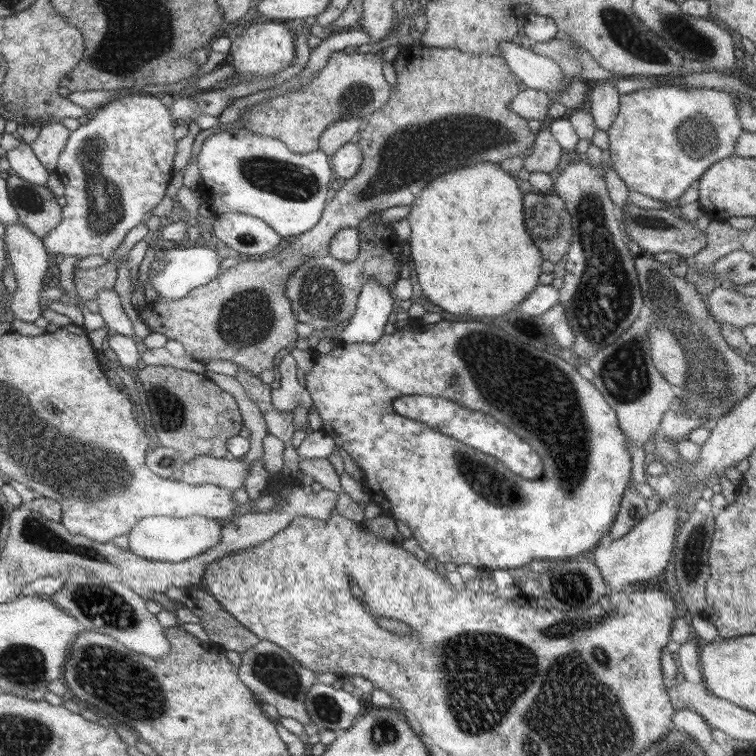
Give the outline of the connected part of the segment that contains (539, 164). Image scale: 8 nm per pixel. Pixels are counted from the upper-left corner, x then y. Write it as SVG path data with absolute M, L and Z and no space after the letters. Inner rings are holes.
M549 129L538 131L538 137L534 140L534 148L522 160L522 167L531 172L543 172L549 174L555 167L561 154L559 143L552 137Z

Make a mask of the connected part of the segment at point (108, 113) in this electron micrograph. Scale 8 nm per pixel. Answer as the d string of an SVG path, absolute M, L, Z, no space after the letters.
M131 94L124 98L117 98L117 100L109 100L106 105L99 107L98 112L89 119L86 124L79 125L79 127L71 131L70 137L66 140L66 145L63 146L63 154L59 155L57 168L53 171L57 178L62 181L64 186L64 198L66 200L65 206L62 208L62 222L56 228L47 233L47 237L43 242L47 245L47 252L53 254L63 254L71 256L79 256L85 258L92 254L99 254L104 259L108 259L110 254L123 242L125 234L134 226L137 226L145 215L150 212L154 206L157 206L164 200L165 186L171 178L171 164L175 158L175 138L173 138L173 126L171 126L171 118L167 108L155 98L155 96L141 96L140 94Z

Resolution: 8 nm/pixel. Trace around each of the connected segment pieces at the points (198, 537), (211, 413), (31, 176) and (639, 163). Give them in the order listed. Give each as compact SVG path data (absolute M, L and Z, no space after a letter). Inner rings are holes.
M175 515L173 517L143 517L135 523L131 532L127 534L128 550L133 554L150 561L179 563L188 558L197 557L203 550L210 549L221 537L221 526L215 518L204 516Z
M145 365L139 369L137 376L145 388L145 398L151 412L153 430L161 447L171 448L179 453L183 462L191 462L195 456L211 456L213 458L228 457L226 441L237 436L242 426L241 415L233 397L219 389L211 379L200 373L185 371L171 366Z
M22 142L18 147L8 151L7 159L11 164L11 170L21 178L38 185L45 185L47 182L47 168L38 159L31 144Z
M671 85L650 87L619 98L618 113L606 132L609 141L608 163L629 191L639 192L653 200L670 202L679 198L715 161L734 154L741 133L737 107L726 92L692 88L682 90Z

